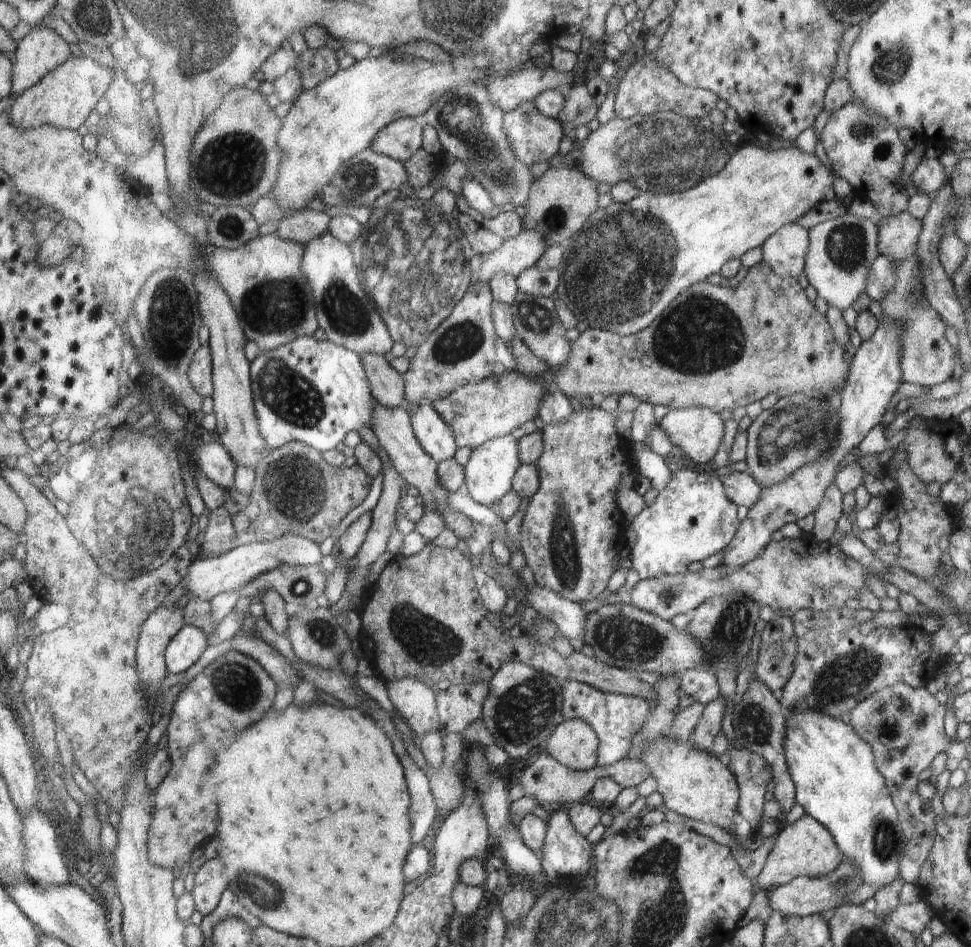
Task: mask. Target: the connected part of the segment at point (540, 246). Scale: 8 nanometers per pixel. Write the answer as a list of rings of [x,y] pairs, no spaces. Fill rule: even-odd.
[[[524,229],[514,239],[504,241],[502,246],[488,255],[475,255],[471,260],[471,280],[479,281],[482,279],[486,284],[496,274],[506,274],[516,279],[524,270],[535,266],[536,262],[544,255],[547,250],[547,241],[544,233],[537,229]]]

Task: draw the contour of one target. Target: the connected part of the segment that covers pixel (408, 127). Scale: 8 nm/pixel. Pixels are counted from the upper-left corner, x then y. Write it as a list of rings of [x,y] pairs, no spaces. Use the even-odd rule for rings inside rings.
[[[403,117],[382,128],[373,140],[370,149],[384,154],[402,164],[408,161],[420,148],[422,128],[418,126],[419,119]]]

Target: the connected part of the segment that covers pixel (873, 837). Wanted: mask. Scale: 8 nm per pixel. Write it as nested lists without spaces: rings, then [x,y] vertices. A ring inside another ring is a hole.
[[[796,707],[791,713],[786,713],[788,728],[785,730],[783,750],[794,784],[796,803],[802,805],[805,815],[812,816],[829,830],[844,859],[849,859],[861,873],[863,884],[880,888],[901,878],[900,864],[906,840],[902,833],[900,814],[885,784],[885,778],[877,769],[872,746],[838,717],[817,712],[810,707]]]

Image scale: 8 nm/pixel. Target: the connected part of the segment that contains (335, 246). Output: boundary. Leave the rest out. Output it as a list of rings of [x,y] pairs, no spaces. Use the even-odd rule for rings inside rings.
[[[327,231],[310,240],[305,246],[302,269],[304,276],[308,278],[308,288],[314,300],[317,321],[320,322],[328,341],[344,346],[357,353],[360,358],[386,354],[394,346],[394,342],[374,306],[376,300],[372,300],[360,286],[355,261],[352,260],[352,250]]]

